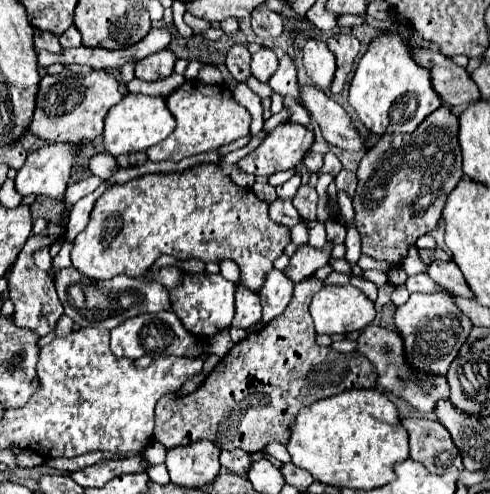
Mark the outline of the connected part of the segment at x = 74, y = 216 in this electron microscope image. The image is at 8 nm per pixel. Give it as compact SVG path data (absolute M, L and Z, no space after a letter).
M101 184L93 194L87 194L83 200L79 200L71 212L69 212L69 226L67 226L67 232L65 232L65 240L75 240L75 236L87 226L89 222L89 212L93 210L93 204L95 200L107 190L109 186L107 184Z

